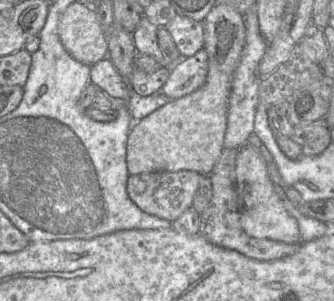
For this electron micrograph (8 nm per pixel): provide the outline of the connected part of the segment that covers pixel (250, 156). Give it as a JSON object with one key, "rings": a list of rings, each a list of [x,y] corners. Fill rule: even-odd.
{"rings":[[[249,144],[238,149],[235,176],[242,205],[241,225],[246,234],[253,238],[301,243],[296,219],[286,211],[277,195],[263,157]]]}

